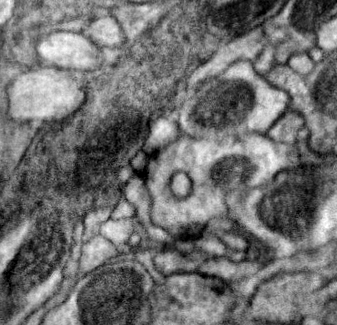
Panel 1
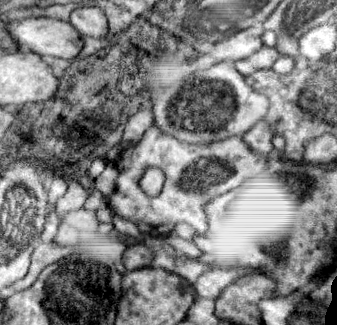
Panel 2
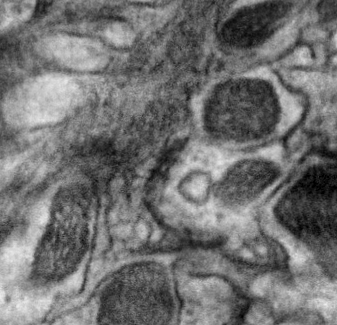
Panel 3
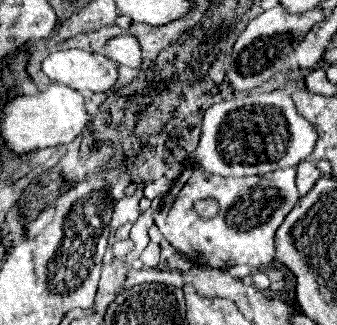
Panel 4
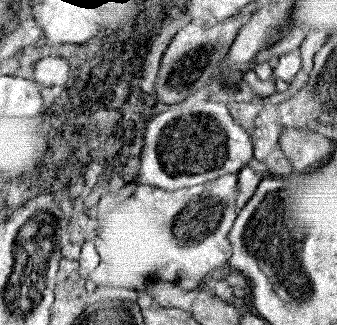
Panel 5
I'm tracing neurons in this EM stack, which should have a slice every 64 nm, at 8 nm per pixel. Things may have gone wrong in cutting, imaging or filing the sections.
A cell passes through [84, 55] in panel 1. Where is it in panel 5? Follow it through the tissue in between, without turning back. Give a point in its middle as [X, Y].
[14, 97]

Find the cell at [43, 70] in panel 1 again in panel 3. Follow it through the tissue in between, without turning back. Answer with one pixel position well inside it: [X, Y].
[49, 98]

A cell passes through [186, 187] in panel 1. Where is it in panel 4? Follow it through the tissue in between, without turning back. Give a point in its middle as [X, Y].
[206, 209]

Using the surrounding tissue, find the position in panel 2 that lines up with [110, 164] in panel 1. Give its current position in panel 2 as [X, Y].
[86, 154]

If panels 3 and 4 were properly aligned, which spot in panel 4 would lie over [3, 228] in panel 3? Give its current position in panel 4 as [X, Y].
[13, 244]

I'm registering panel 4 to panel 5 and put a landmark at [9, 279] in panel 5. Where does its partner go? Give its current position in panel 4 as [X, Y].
[56, 252]

